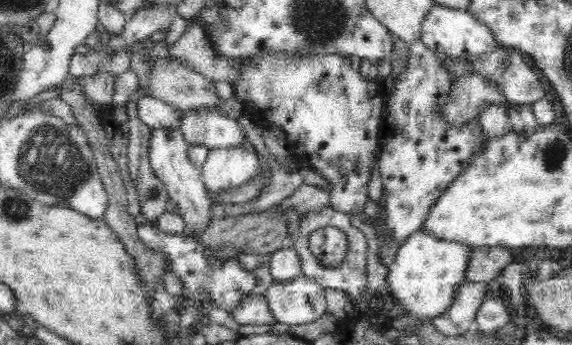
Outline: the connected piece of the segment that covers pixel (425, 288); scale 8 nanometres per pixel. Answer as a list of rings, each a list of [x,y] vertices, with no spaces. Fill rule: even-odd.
[[[426,231],[412,233],[398,247],[395,260],[388,267],[388,296],[403,306],[404,315],[432,321],[450,307],[458,286],[464,282],[472,248],[464,242],[444,240]]]

